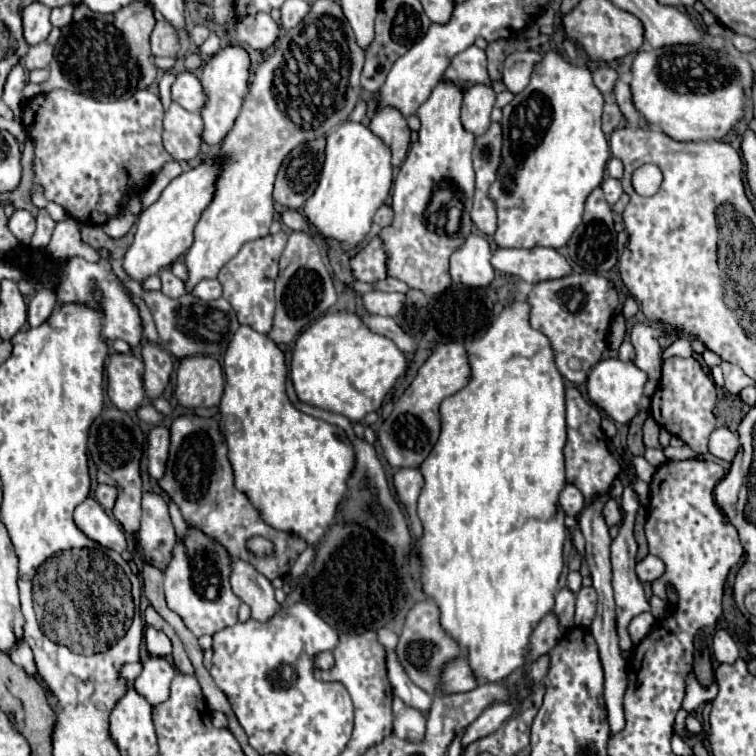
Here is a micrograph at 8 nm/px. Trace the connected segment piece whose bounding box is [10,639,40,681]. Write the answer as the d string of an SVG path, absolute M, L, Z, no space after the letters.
M18 639L18 641L16 641L16 645L12 647L12 651L10 651L10 659L12 659L16 665L20 665L26 673L34 675L34 677L40 681L40 677L36 675L36 665L34 665L32 651L30 651L30 647L28 647L22 639Z

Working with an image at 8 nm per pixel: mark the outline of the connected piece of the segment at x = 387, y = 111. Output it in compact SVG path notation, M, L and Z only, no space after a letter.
M384 107L374 113L370 121L370 131L390 147L392 153L392 167L400 167L408 153L410 145L410 129L406 119L394 107Z

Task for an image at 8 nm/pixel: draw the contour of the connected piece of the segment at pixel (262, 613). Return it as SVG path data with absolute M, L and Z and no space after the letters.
M232 557L232 575L230 575L232 591L250 605L252 617L258 621L268 621L280 605L274 599L272 583L260 575L250 563Z

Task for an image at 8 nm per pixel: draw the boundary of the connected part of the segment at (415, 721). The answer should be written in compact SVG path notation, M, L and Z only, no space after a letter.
M392 701L392 713L394 713L394 735L410 741L420 743L424 739L424 715L402 701Z

